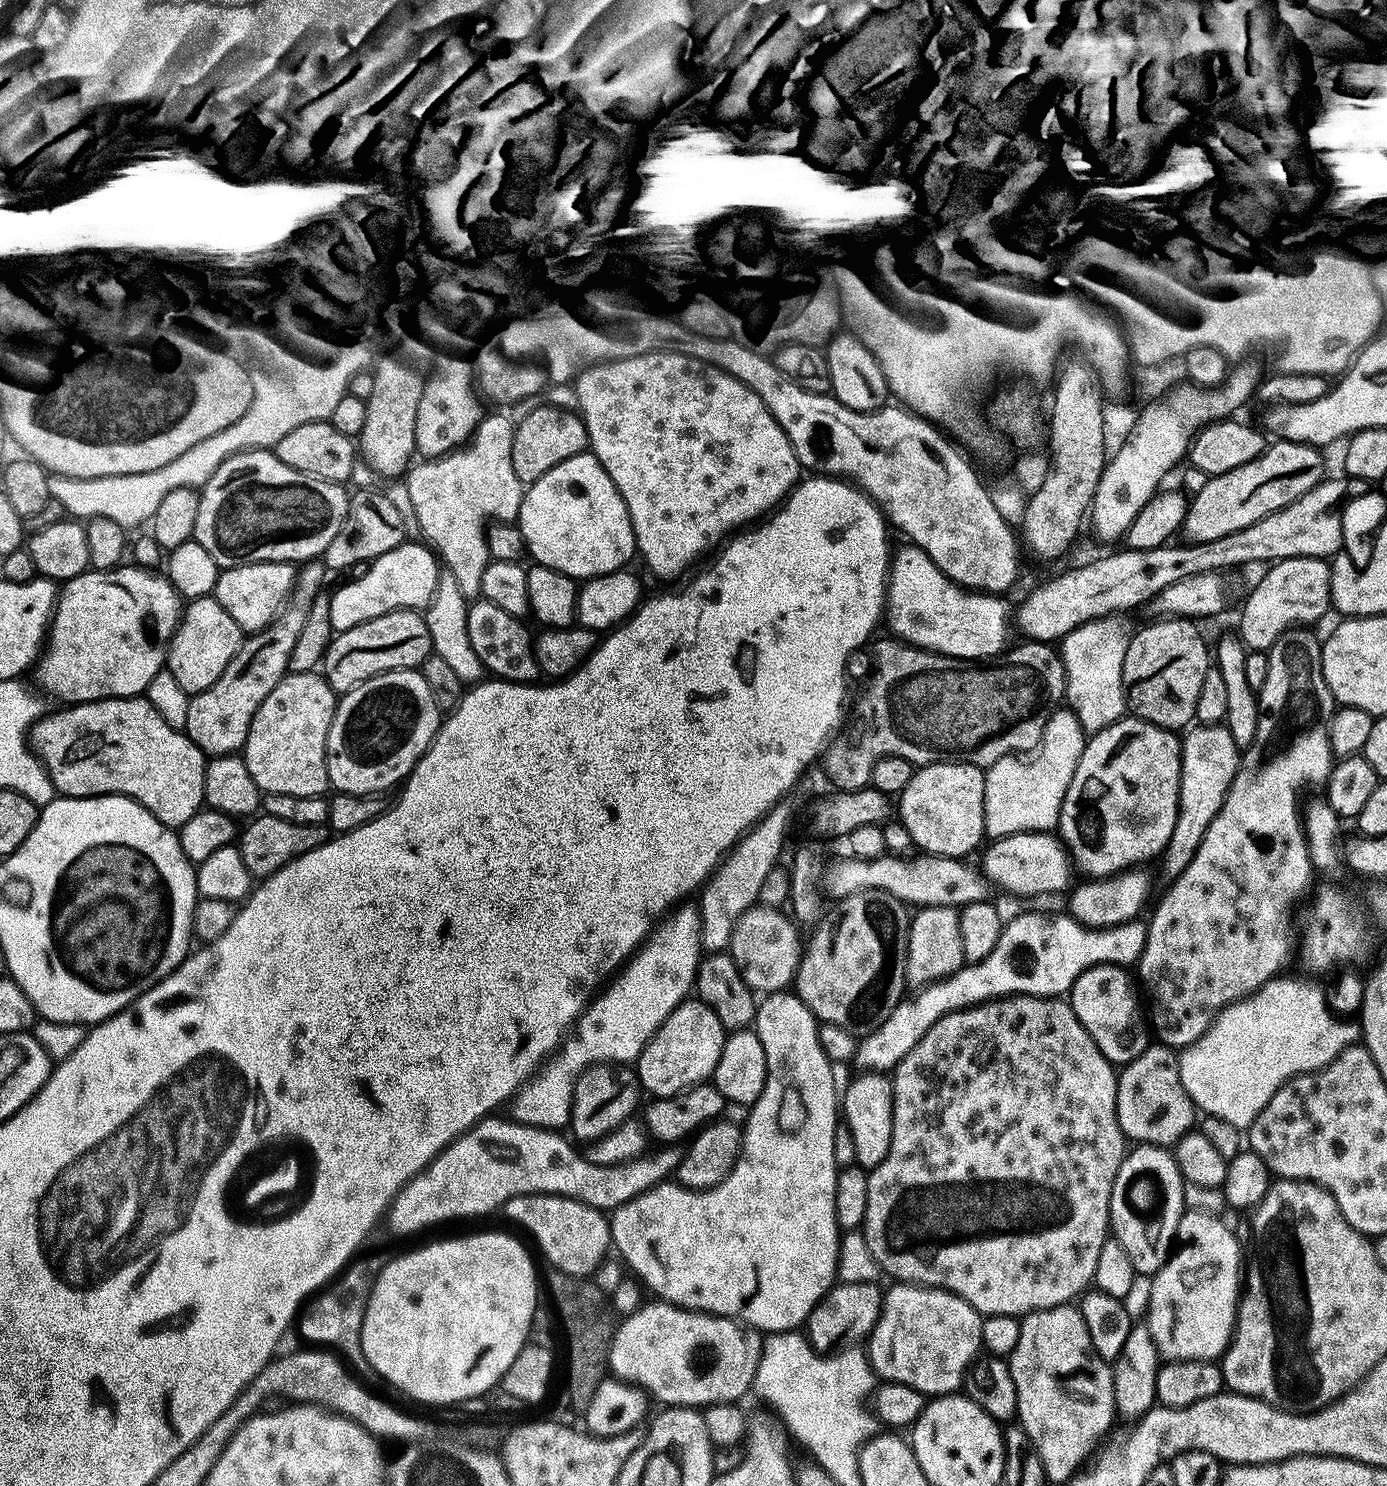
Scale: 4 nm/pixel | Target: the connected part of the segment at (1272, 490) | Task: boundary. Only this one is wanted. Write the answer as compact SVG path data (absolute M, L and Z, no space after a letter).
M1280 440L1276 442L1276 445L1265 447L1264 453L1257 458L1254 462L1250 462L1246 466L1238 466L1238 470L1230 470L1226 474L1221 476L1213 476L1208 481L1208 485L1201 492L1195 493L1195 496L1191 499L1188 506L1188 517L1185 518L1184 527L1182 529L1183 535L1188 535L1187 538L1193 544L1202 544L1208 542L1217 542L1220 538L1227 538L1230 534L1236 534L1239 531L1247 530L1252 526L1256 526L1258 522L1262 522L1263 519L1270 518L1271 515L1278 514L1279 511L1284 511L1290 506L1294 506L1300 499L1305 498L1311 491L1313 491L1320 484L1323 484L1326 480L1324 475L1324 460L1322 457L1321 449L1312 447L1311 444L1295 444L1289 440Z

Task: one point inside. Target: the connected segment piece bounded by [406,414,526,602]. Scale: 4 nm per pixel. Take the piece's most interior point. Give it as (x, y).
(456, 498)

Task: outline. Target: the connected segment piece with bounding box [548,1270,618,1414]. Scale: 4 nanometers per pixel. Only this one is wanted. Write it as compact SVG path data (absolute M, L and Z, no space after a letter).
M555 1270L549 1273L548 1284L552 1287L552 1296L560 1311L564 1332L568 1335L568 1392L572 1395L573 1406L584 1414L609 1375L611 1346L617 1332L618 1316L606 1292L604 1296L603 1290L595 1288L591 1279L567 1276Z

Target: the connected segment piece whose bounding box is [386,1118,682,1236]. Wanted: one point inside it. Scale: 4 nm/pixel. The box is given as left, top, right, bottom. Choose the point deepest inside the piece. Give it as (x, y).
(498, 1160)

